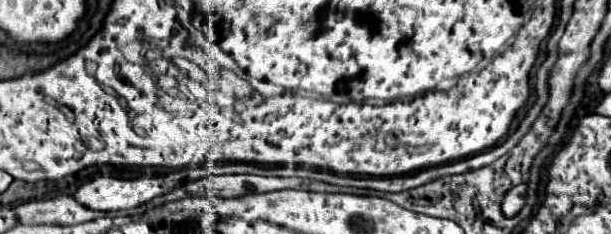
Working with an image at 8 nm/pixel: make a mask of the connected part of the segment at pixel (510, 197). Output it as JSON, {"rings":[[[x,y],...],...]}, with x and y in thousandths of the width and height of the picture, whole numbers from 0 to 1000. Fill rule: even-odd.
{"rings":[[[845,791],[838,799],[838,816],[831,816],[822,868],[822,902],[828,927],[845,927],[854,902],[854,885],[861,876],[861,808],[864,791]]]}

